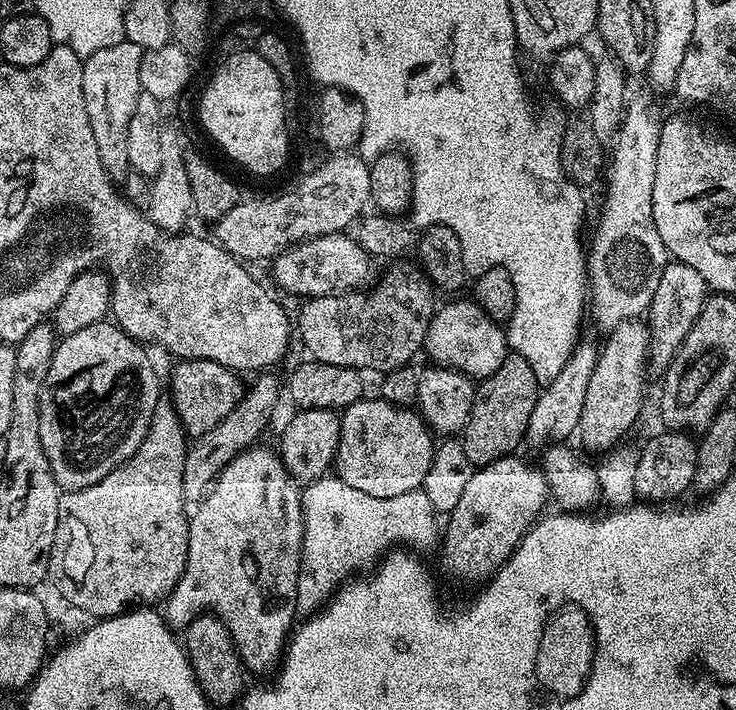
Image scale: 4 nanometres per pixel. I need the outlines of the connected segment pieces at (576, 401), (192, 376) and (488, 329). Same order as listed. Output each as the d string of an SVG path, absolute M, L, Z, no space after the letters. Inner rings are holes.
M581 338L576 341L576 348L570 354L566 366L549 384L540 389L538 402L534 402L534 414L530 414L528 423L527 443L552 445L569 439L568 435L575 433L580 426L582 418L582 405L586 403L586 385L590 382L590 374L594 374L596 357L598 355L597 341Z
M180 360L177 365L177 368L172 372L172 393L170 393L170 399L174 410L178 414L180 424L184 427L184 431L188 433L189 437L195 438L206 434L206 430L214 430L214 426L218 426L222 422L222 418L226 418L226 414L230 414L230 410L234 410L236 403L244 396L246 388L243 383L240 385L241 377L237 373L218 362Z
M472 298L452 300L445 308L437 307L432 313L432 321L424 339L423 351L433 365L453 368L472 377L473 381L484 380L510 354L505 329L492 320Z

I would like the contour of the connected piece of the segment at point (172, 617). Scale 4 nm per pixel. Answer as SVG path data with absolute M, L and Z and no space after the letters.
M253 446L239 452L221 470L207 496L195 505L196 513L191 513L188 522L188 561L180 581L162 604L162 615L173 630L187 628L190 614L208 613L218 617L230 630L240 663L249 673L271 673L281 663L294 628L292 619L298 616L296 583L304 537L301 489L279 455L273 449L271 452L260 447Z

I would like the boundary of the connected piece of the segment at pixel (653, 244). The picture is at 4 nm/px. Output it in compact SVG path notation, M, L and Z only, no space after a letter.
M633 95L624 109L624 120L614 137L610 148L610 161L606 166L608 189L604 192L604 206L600 210L600 221L596 224L596 233L586 250L586 284L590 289L590 320L605 333L612 332L622 322L639 320L651 306L654 290L663 268L670 261L662 234L654 226L654 170L658 166L658 138L660 137L661 117L656 117L656 108L648 96Z

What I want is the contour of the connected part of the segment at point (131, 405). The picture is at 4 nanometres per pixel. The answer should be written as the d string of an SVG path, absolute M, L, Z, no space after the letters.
M112 322L86 326L57 343L56 353L50 362L50 374L46 374L40 395L38 438L46 454L46 462L50 464L50 470L61 489L94 486L94 482L106 478L110 470L130 459L134 450L138 450L150 426L154 406L162 399L156 368L151 358L144 353L144 348L141 341L127 336Z

